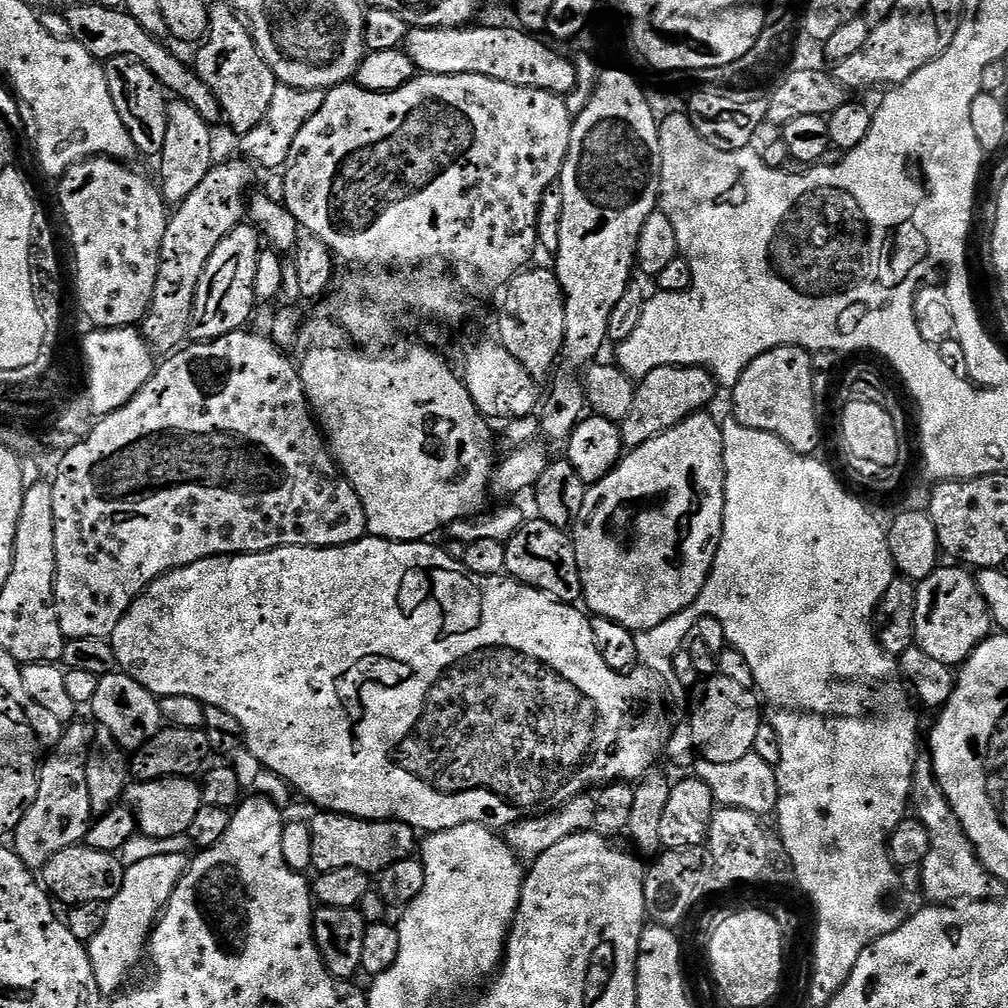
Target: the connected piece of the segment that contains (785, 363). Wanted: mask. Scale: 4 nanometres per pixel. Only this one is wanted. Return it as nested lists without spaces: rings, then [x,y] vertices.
[[[794,344],[770,350],[750,366],[738,378],[730,390],[731,415],[750,430],[762,430],[782,438],[795,452],[812,456],[820,444],[820,416],[816,413],[818,401],[814,394],[816,373],[812,371],[812,353]]]

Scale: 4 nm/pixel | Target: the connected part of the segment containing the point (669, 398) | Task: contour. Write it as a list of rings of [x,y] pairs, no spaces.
[[[662,366],[658,370],[650,370],[650,374],[642,377],[636,384],[634,406],[630,406],[630,414],[620,424],[620,433],[624,439],[625,449],[631,450],[650,442],[658,434],[678,426],[686,418],[705,411],[708,403],[718,393],[716,377],[707,368],[679,368],[678,366]]]

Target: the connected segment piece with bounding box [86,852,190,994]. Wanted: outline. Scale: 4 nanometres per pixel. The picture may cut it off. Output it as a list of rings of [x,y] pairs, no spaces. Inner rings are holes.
[[[160,852],[157,856],[136,860],[125,867],[122,890],[108,901],[106,926],[102,926],[100,933],[86,944],[101,993],[119,993],[129,983],[128,971],[138,967],[140,959],[145,959],[152,929],[170,902],[178,882],[188,871],[189,863],[189,857],[180,852]]]

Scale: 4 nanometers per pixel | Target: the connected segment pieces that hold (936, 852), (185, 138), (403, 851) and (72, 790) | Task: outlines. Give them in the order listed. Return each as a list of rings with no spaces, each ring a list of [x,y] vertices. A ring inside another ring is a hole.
[[[920,758],[912,765],[912,799],[915,819],[926,826],[930,834],[930,854],[926,854],[922,865],[924,892],[932,902],[955,902],[958,900],[1002,900],[1006,886],[988,872],[982,864],[976,847],[966,836],[958,814],[950,806],[942,786],[932,769],[932,761]],[[916,808],[916,812],[915,812]]]
[[[173,99],[168,106],[168,129],[166,130],[166,146],[160,151],[160,176],[158,187],[169,205],[181,204],[190,194],[194,194],[194,186],[206,178],[206,174],[214,166],[212,160],[212,127],[203,114],[185,100]]]
[[[341,812],[315,813],[317,816],[310,820],[313,838],[312,868],[317,873],[330,870],[342,870],[342,866],[354,866],[354,870],[362,870],[369,874],[379,874],[386,870],[386,866],[394,866],[394,862],[413,859],[418,852],[418,833],[401,820],[363,820],[357,816],[347,816]]]
[[[73,722],[61,731],[56,747],[41,763],[38,794],[26,810],[22,822],[18,822],[14,833],[14,850],[18,858],[22,858],[22,862],[26,862],[26,866],[33,870],[43,870],[54,854],[88,839],[94,813],[90,806],[86,770],[94,743],[94,728],[91,723],[80,723]]]

